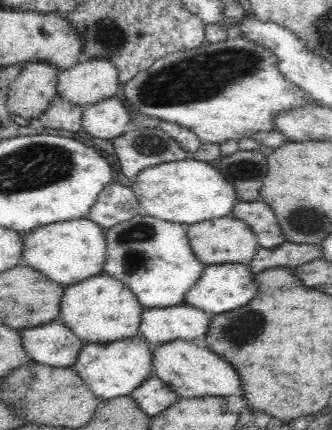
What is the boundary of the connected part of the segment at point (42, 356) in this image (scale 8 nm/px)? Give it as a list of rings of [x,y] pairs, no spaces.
[[[59,320],[21,332],[21,344],[33,362],[45,366],[72,367],[85,342]]]

